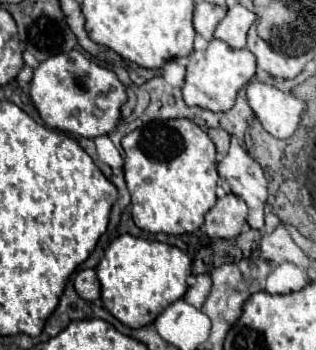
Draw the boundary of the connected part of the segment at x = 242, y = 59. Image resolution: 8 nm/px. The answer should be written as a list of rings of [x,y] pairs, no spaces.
[[[212,39],[206,51],[194,51],[188,57],[182,95],[188,105],[210,109],[210,111],[228,111],[234,105],[236,93],[254,75],[256,75],[256,59],[248,49],[232,49],[220,39]]]

